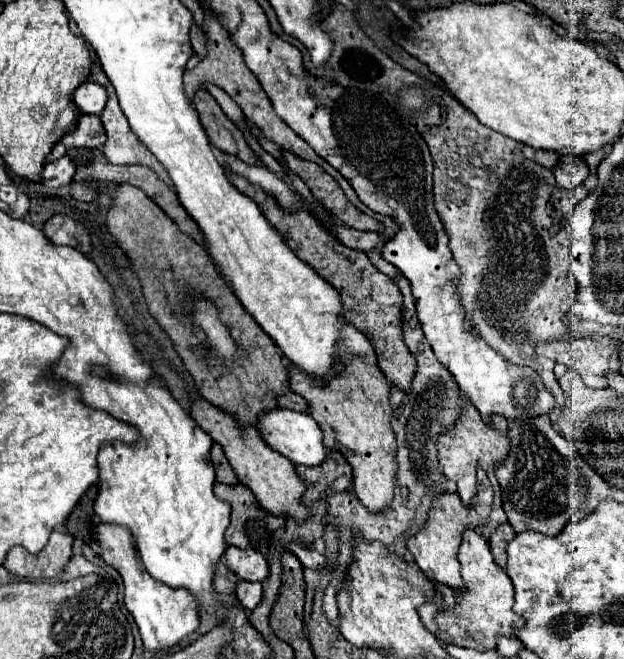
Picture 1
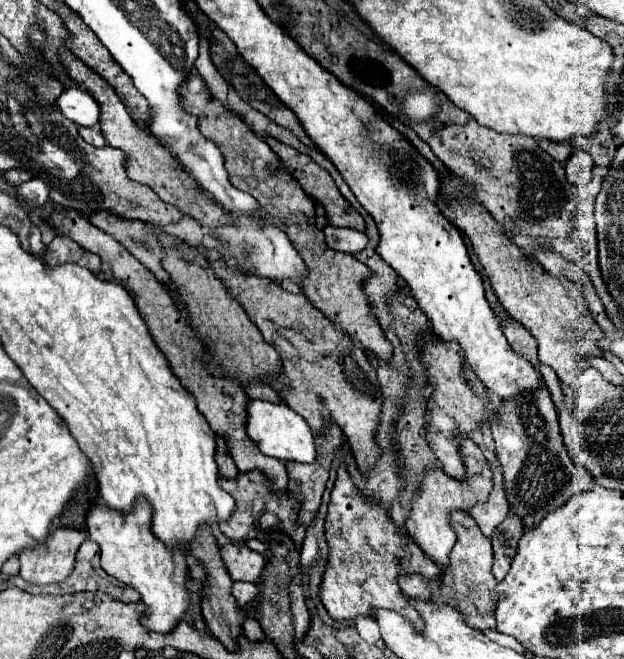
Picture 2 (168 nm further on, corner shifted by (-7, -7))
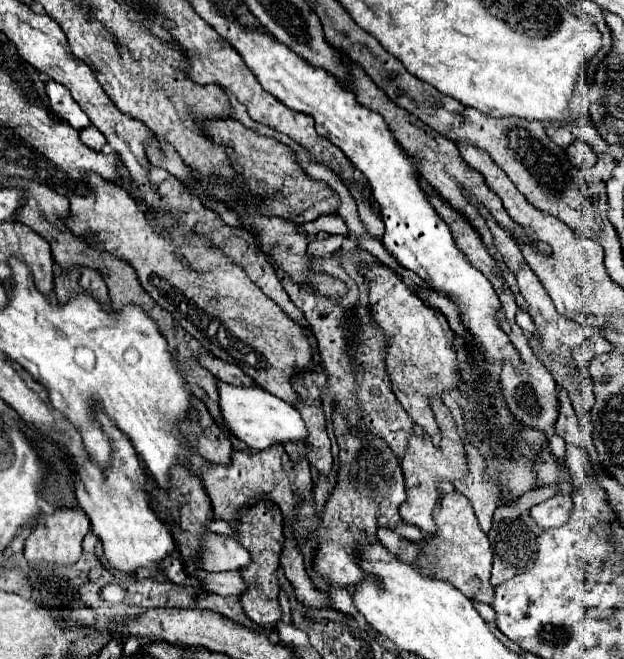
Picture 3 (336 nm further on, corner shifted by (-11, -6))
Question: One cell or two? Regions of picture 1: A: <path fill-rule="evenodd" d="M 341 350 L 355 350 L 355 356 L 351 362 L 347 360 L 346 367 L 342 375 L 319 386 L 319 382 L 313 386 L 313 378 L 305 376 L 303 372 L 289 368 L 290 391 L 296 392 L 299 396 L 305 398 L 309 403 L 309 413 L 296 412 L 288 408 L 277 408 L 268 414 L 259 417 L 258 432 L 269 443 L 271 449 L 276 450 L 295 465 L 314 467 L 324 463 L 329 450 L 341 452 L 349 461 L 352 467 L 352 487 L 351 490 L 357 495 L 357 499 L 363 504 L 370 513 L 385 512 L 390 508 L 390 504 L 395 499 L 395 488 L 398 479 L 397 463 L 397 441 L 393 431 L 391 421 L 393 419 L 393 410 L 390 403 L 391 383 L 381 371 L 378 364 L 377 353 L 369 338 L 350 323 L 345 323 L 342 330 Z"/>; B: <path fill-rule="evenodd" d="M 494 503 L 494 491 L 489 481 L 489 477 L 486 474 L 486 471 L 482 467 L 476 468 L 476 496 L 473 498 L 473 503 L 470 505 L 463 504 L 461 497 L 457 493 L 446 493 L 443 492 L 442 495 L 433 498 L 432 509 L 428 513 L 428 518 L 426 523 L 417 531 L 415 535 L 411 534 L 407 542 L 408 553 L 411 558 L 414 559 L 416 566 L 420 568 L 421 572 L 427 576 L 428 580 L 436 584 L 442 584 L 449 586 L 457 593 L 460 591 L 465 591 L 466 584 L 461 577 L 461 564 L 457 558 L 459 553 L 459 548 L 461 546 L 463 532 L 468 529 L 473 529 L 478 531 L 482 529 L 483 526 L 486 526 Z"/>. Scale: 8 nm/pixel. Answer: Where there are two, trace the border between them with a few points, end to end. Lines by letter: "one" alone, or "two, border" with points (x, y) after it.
A: two, border (309, 412), (323, 433), (323, 443), (329, 449)
B: one

